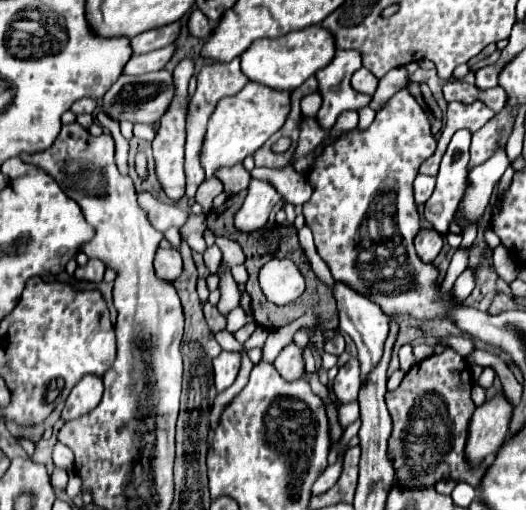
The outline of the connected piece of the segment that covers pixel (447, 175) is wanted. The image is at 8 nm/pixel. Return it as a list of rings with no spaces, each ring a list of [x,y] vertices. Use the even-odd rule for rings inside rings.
[[[457,131],[443,155],[441,169],[437,175],[437,187],[431,199],[425,203],[423,217],[431,227],[443,237],[449,231],[449,223],[457,211],[459,199],[463,197],[463,187],[467,187],[467,163],[469,163],[469,131]]]

